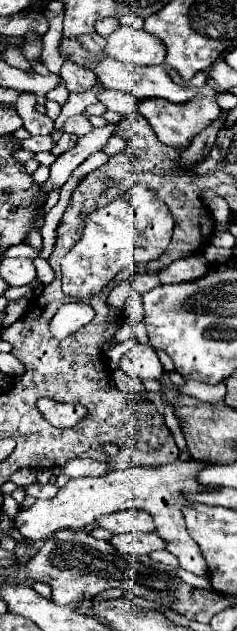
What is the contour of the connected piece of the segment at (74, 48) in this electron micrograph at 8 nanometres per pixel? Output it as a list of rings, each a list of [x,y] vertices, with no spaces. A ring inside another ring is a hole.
[[[63,37],[59,41],[59,53],[61,53],[63,59],[69,59],[69,61],[73,61],[73,63],[77,63],[77,65],[81,65],[84,68],[92,68],[91,61],[97,60],[95,55],[85,51],[83,45],[73,37],[71,39]]]

